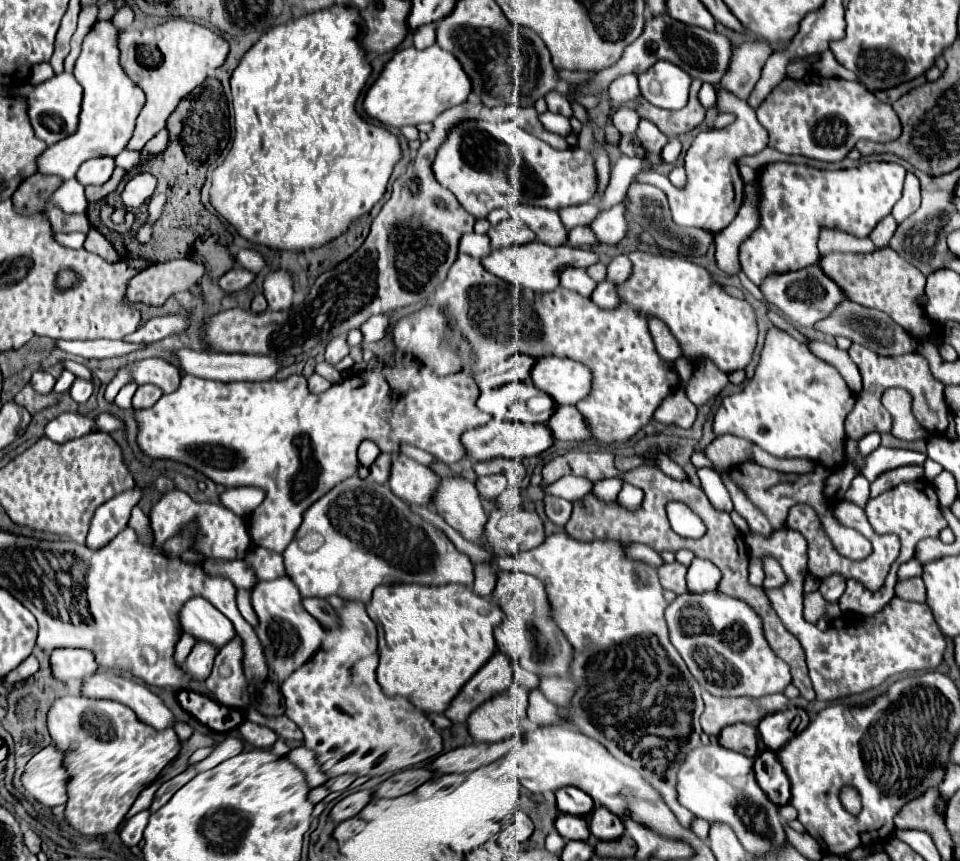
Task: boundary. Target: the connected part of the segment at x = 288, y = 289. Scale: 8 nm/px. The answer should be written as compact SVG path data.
M273 270L265 278L265 298L271 310L287 310L293 298L293 278L289 270Z

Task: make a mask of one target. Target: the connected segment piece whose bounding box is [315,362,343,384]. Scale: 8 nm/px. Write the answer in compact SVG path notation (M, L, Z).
M322 362L315 367L315 372L329 380L332 384L340 383L343 378L340 372L332 365Z

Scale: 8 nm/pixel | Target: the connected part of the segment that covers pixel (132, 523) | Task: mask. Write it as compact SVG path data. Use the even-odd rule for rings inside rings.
M136 505L132 509L128 525L137 532L141 543L145 545L151 545L153 543L153 535L149 527L149 518L139 506Z

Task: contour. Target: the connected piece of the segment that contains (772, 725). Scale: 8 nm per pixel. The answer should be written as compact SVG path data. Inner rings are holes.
M793 706L765 716L757 728L765 746L771 750L779 750L783 744L787 744L795 734L803 732L807 726L809 726L809 714L803 708ZM797 718L799 718L799 726L797 726Z

